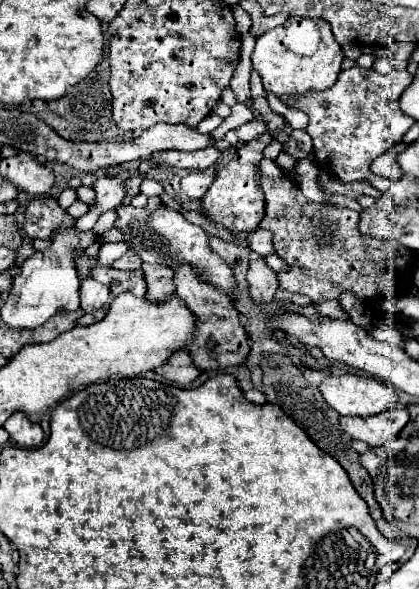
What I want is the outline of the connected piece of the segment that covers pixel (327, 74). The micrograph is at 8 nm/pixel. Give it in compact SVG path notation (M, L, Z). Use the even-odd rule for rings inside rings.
M289 17L283 25L265 31L261 37L257 37L251 61L253 61L253 69L261 75L263 87L267 91L275 95L307 93L313 89L323 91L337 81L341 73L343 51L335 41L327 21L323 19L307 21L299 17Z

